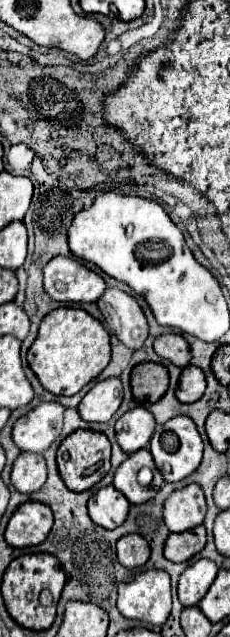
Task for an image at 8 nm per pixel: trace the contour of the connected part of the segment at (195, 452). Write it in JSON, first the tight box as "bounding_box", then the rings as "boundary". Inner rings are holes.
{"bounding_box":[150,417,202,481],"boundary":[[[172,417],[164,425],[156,425],[156,431],[150,441],[150,453],[162,477],[166,481],[182,481],[190,473],[194,473],[202,461],[202,439],[196,431],[196,425],[190,417]]]}

